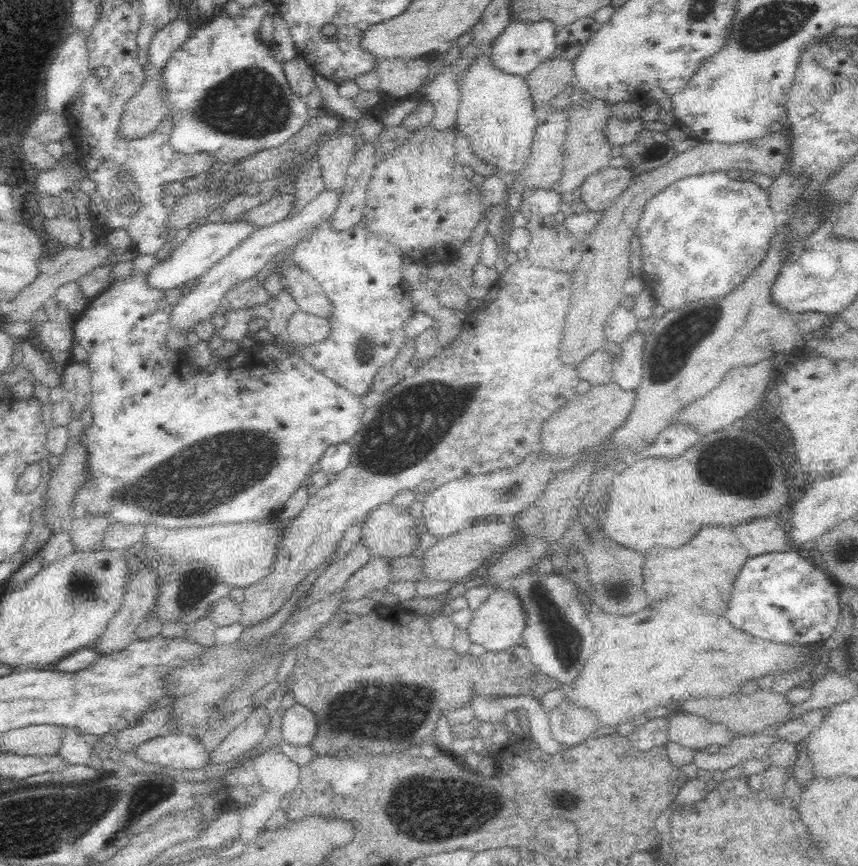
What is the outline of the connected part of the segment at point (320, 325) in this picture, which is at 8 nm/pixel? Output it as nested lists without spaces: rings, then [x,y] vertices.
[[[298,310],[288,320],[286,339],[300,348],[318,344],[328,338],[329,334],[330,325],[327,318]]]

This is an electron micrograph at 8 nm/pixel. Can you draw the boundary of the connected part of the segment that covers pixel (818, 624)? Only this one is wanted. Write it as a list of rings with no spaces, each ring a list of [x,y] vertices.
[[[798,552],[754,556],[736,578],[724,618],[730,620],[734,628],[776,644],[825,641],[838,626],[842,610],[838,599],[842,585],[829,575],[814,566],[811,559],[800,557]]]

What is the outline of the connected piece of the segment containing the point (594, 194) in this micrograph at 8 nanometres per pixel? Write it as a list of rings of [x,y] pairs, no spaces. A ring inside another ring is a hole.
[[[626,166],[606,167],[588,176],[580,188],[580,197],[589,211],[606,211],[613,200],[632,184],[636,171]]]

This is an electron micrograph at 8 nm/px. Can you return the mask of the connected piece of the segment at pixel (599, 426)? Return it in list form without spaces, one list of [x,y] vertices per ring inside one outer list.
[[[616,384],[600,386],[600,388],[590,388],[586,394],[574,396],[564,408],[560,408],[548,424],[542,426],[540,434],[540,452],[542,454],[552,454],[552,456],[570,456],[580,452],[582,448],[600,444],[608,434],[612,434],[624,420],[628,418],[628,412],[632,410],[636,392],[624,392]]]

